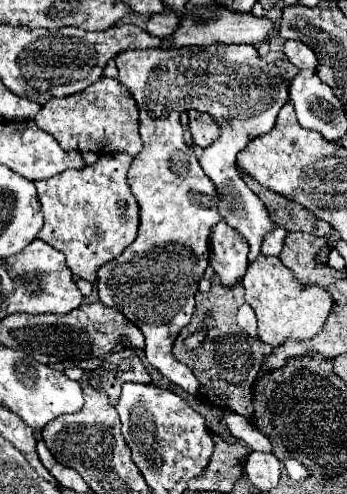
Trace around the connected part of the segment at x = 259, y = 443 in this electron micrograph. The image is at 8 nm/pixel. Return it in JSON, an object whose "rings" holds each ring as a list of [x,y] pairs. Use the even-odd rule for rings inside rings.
{"rings":[[[227,412],[225,422],[227,422],[231,434],[235,438],[243,440],[251,450],[257,450],[257,452],[271,452],[273,450],[271,442],[263,438],[263,434],[251,424],[251,420],[245,420],[243,416],[239,416],[235,412]]]}

